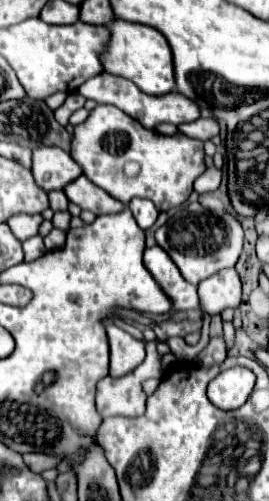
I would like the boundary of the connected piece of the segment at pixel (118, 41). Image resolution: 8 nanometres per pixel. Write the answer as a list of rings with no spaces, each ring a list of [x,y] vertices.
[[[114,19],[110,23],[110,39],[106,53],[100,53],[102,65],[106,73],[126,77],[134,81],[140,91],[148,95],[164,95],[174,89],[174,65],[172,65],[172,51],[168,41],[160,31],[140,23],[128,23],[122,19]]]

